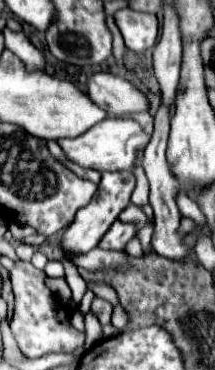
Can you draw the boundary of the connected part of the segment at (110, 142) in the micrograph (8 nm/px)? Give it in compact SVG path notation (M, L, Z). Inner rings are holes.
M109 117L85 131L85 135L75 139L59 139L61 149L69 159L81 163L83 167L97 169L97 171L133 171L139 163L139 151L143 151L149 143L151 135L143 131L143 127L133 119L123 117Z

